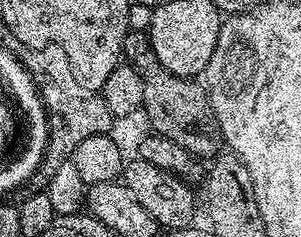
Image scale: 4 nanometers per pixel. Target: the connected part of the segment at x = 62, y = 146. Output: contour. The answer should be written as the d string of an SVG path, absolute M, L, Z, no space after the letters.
M53 79L40 84L39 90L45 105L45 117L49 121L49 140L45 146L45 155L41 158L41 164L33 170L31 177L25 180L20 188L21 199L42 194L51 177L55 175L55 169L59 169L59 165L70 162L79 141L87 141L87 137L96 135L108 135L114 130L113 114L111 109L107 109L107 101L102 95L95 91L82 91L69 87L64 87Z

